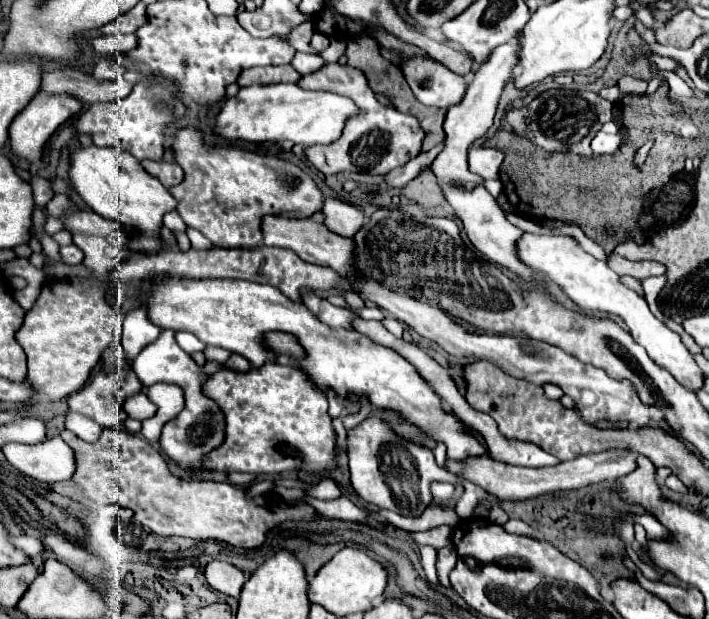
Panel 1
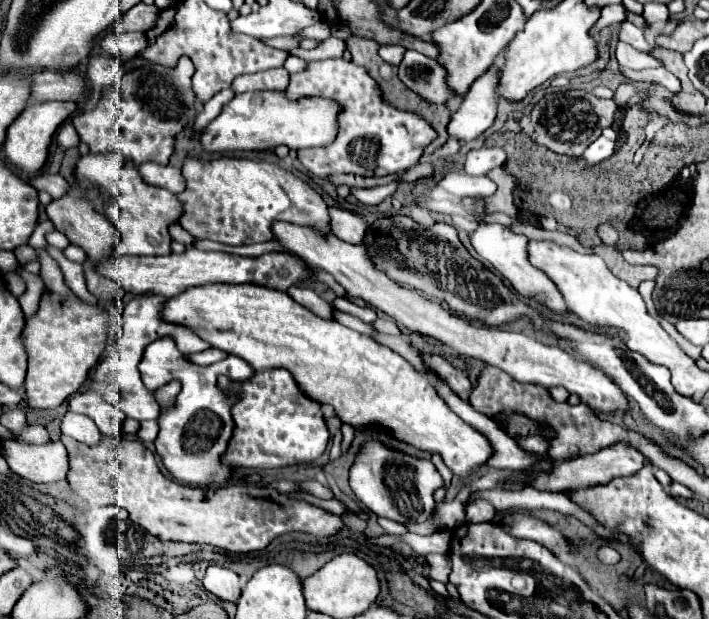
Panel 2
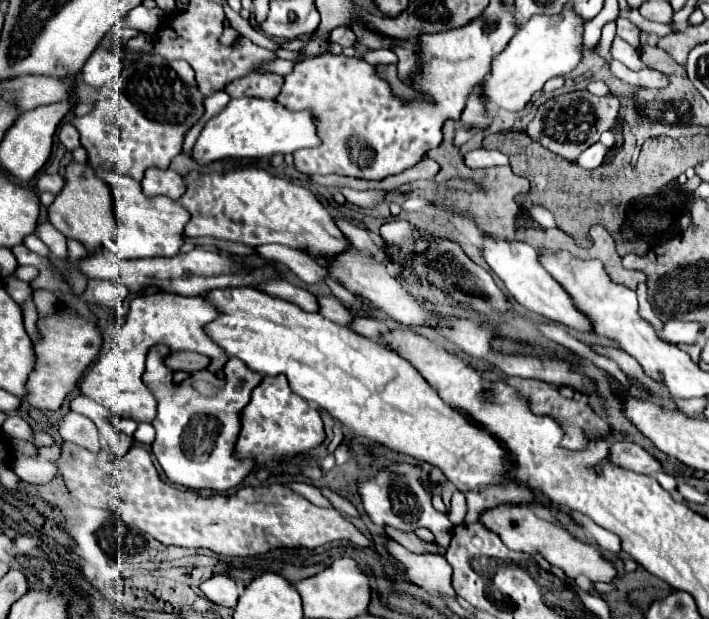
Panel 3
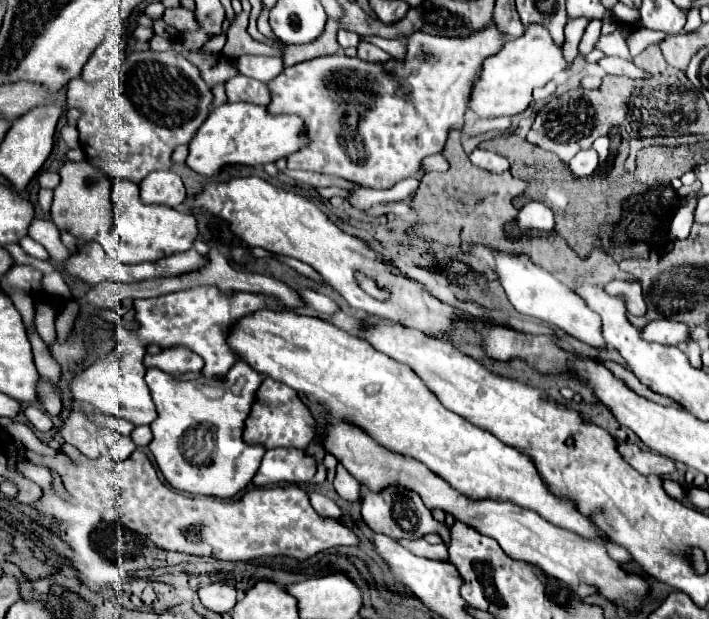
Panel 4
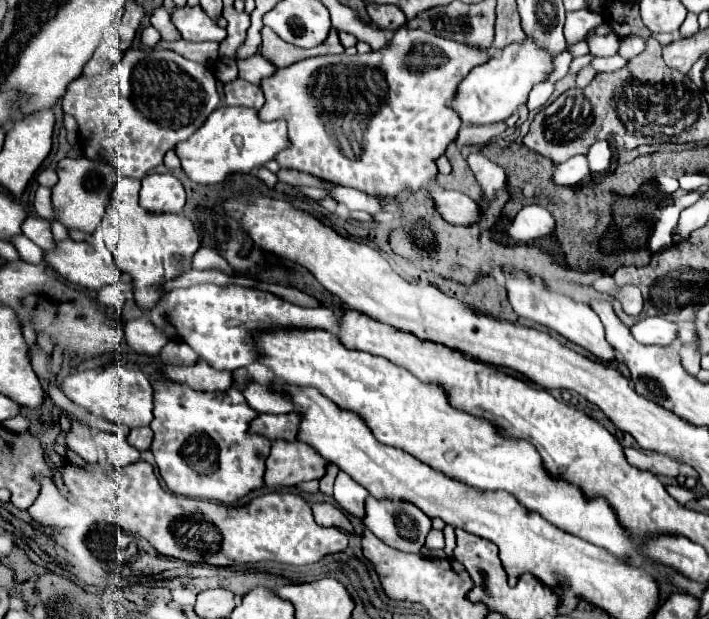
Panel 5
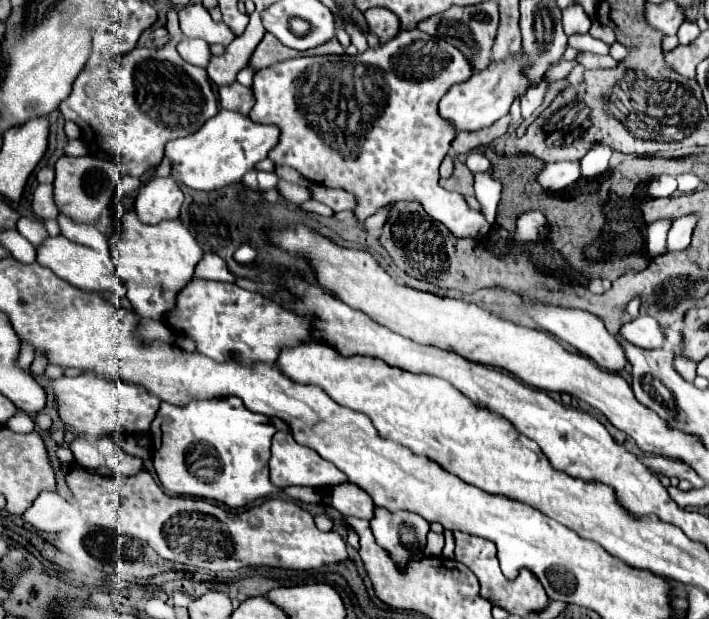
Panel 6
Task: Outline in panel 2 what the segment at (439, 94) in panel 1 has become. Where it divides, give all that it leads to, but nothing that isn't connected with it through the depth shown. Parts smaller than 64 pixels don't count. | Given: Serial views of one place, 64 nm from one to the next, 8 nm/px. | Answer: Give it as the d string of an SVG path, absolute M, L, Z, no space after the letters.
M406 50L398 76L410 90L432 104L446 104L454 96L446 84L444 68L416 50Z

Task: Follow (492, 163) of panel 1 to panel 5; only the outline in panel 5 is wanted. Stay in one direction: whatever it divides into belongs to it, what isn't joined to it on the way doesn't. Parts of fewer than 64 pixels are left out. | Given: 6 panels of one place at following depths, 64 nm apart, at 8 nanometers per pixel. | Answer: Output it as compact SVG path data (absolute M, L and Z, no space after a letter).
M480 150L472 152L468 156L467 162L488 196L492 196L494 190L502 188L504 178L506 178L506 172L504 172L504 168L500 164L494 164Z

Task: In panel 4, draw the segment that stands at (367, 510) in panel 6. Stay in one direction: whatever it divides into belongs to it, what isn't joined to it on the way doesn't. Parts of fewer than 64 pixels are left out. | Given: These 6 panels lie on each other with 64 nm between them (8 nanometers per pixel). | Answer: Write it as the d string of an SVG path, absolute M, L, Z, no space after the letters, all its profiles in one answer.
M339 462L336 466L336 478L334 478L334 488L336 492L344 498L344 500L350 500L350 502L356 502L358 496L360 496L360 484L358 480L342 468L342 464Z

